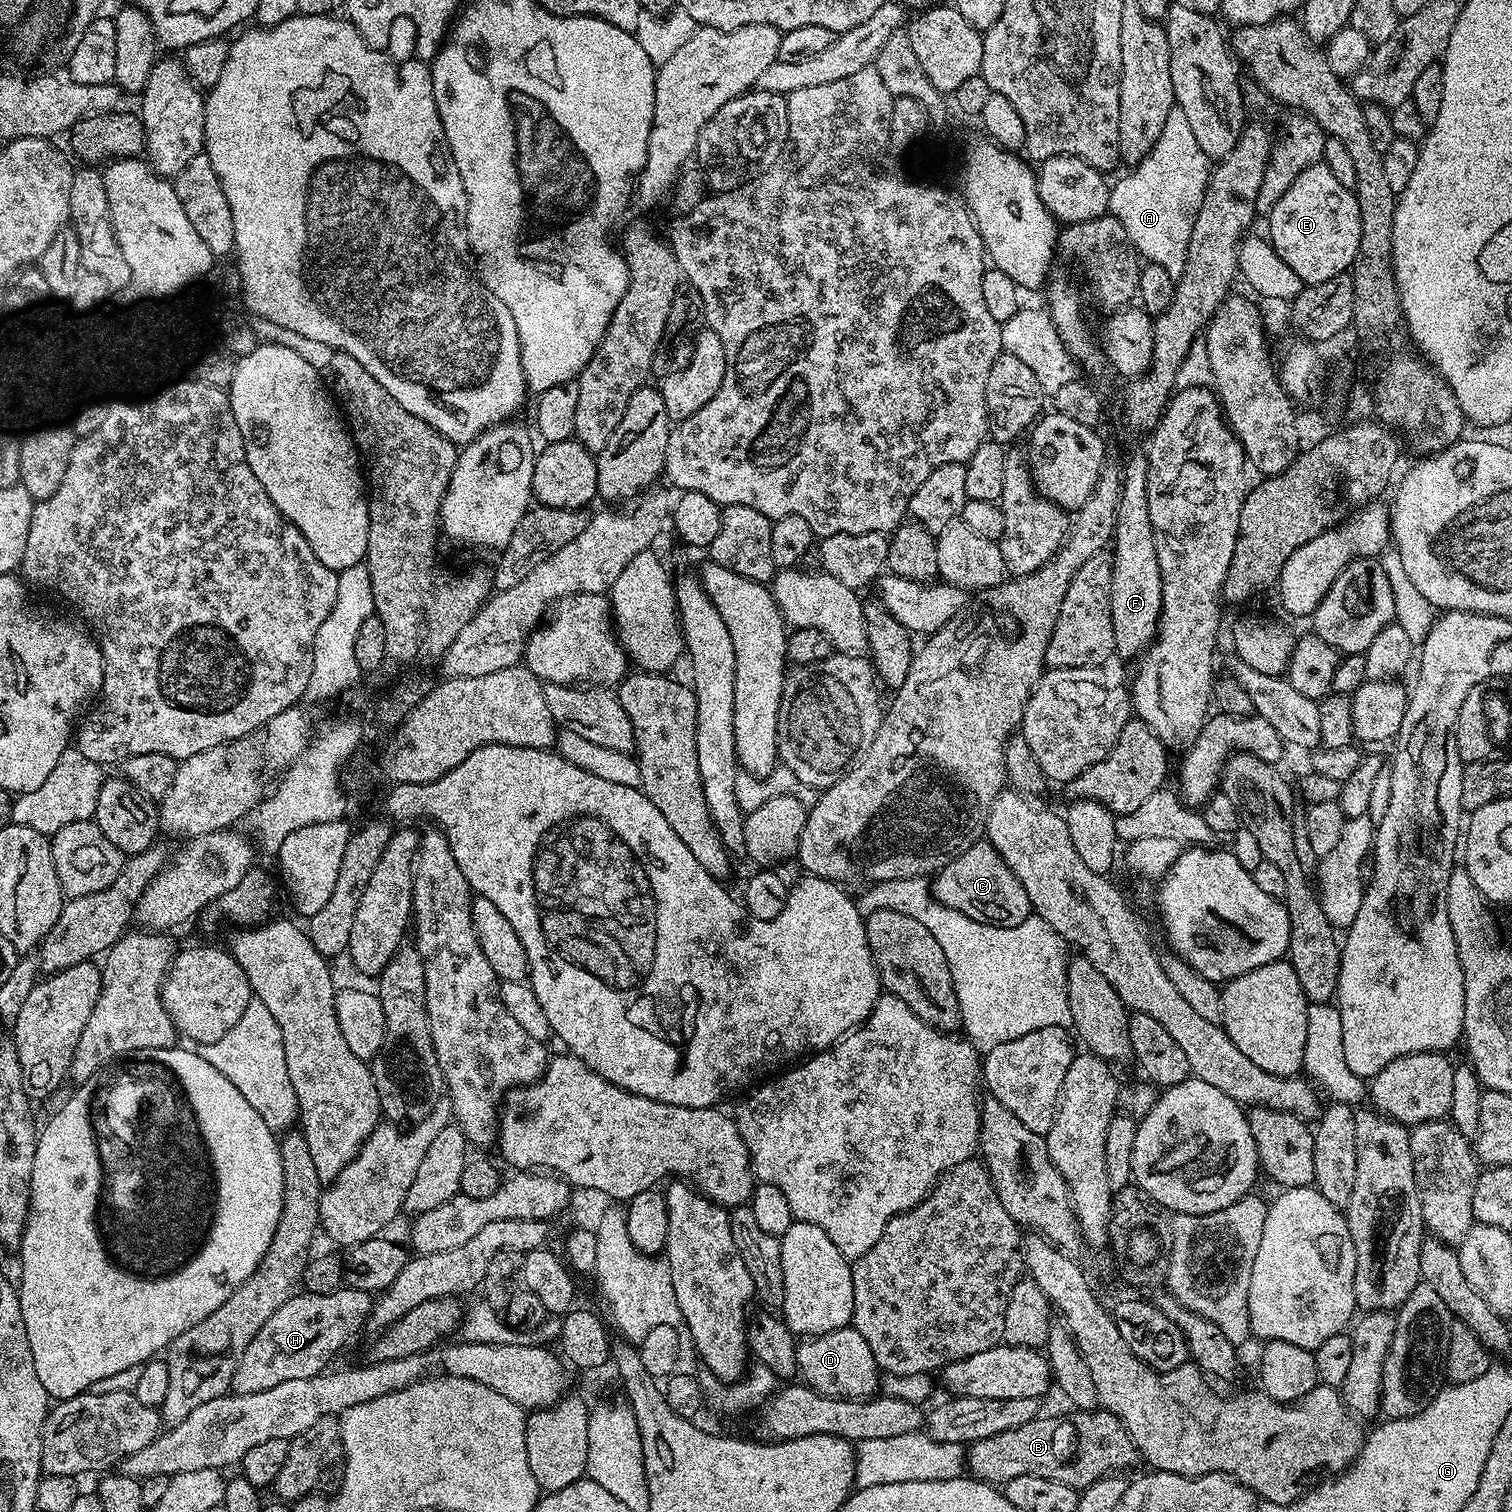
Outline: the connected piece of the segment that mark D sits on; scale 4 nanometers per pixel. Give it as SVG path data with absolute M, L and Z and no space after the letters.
M851 1326L820 1336L801 1335L796 1341L797 1373L807 1387L823 1396L841 1398L868 1398L877 1391L878 1369L876 1359L866 1346L866 1338Z

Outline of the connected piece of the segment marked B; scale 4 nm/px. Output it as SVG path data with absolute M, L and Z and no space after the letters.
M1101 1408L1095 1411L1075 1411L1073 1415L1074 1427L1090 1428L1089 1454L1080 1454L1073 1462L1074 1446L1066 1440L1066 1434L1072 1430L1069 1422L1060 1418L1039 1416L1028 1423L1020 1424L1014 1430L991 1435L969 1445L966 1450L967 1473L975 1480L993 1486L1003 1486L1013 1478L1033 1474L1035 1477L1048 1478L1083 1490L1107 1475L1114 1464L1129 1460L1134 1445L1116 1416Z

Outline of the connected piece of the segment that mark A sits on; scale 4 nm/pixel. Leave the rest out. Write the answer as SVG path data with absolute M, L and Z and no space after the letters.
M1172 107L1157 141L1129 172L1132 172L1129 176L1124 176L1117 184L1111 185L1108 212L1118 218L1118 222L1122 222L1129 245L1147 263L1162 266L1172 281L1179 281L1185 275L1191 231L1194 230L1195 218L1199 214L1210 177L1210 157L1202 150L1202 146L1198 146L1198 138L1194 136L1194 130L1190 130L1190 122L1186 122L1180 108Z

